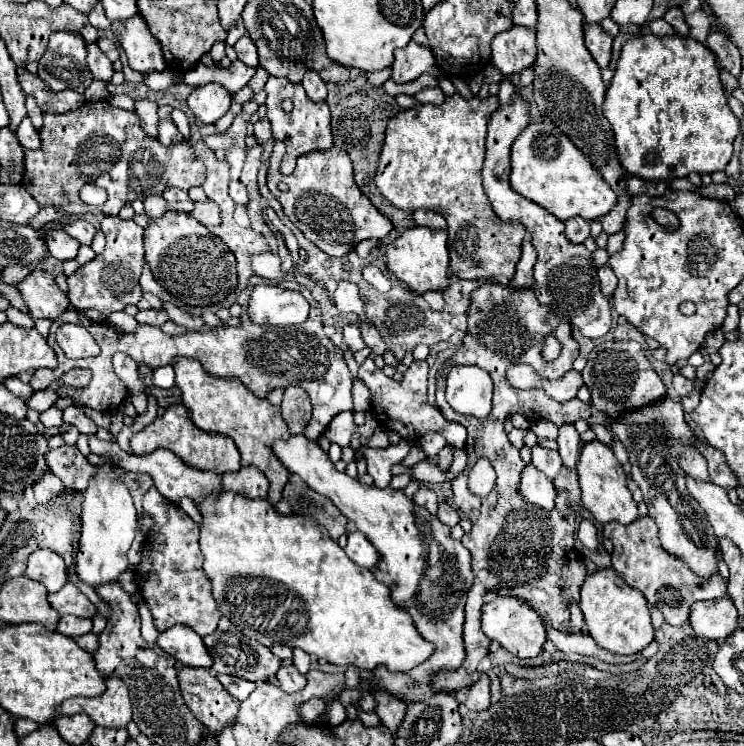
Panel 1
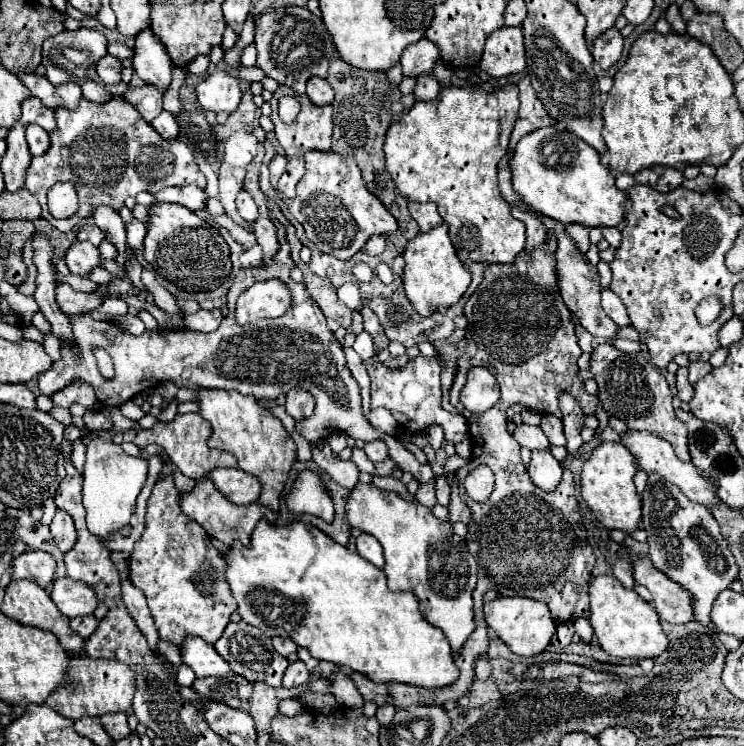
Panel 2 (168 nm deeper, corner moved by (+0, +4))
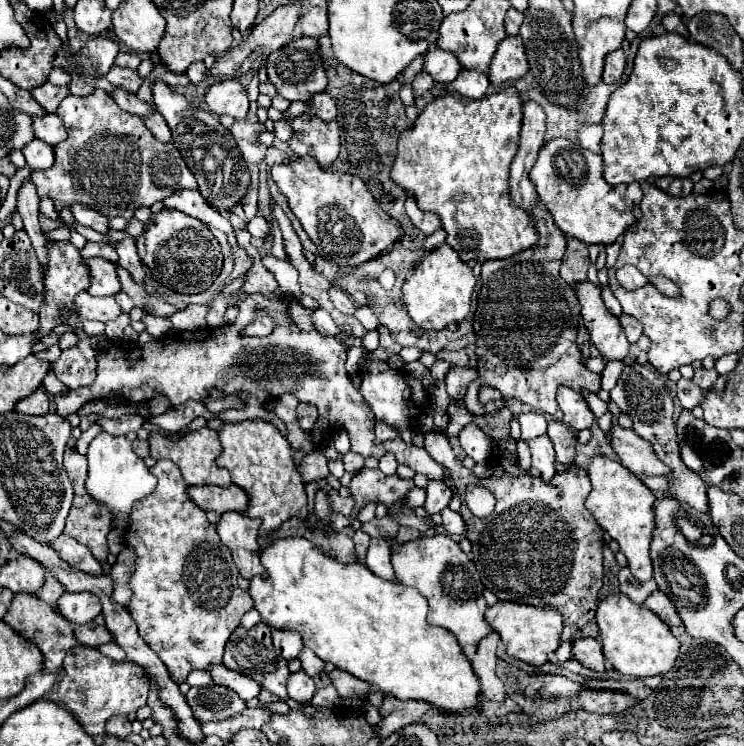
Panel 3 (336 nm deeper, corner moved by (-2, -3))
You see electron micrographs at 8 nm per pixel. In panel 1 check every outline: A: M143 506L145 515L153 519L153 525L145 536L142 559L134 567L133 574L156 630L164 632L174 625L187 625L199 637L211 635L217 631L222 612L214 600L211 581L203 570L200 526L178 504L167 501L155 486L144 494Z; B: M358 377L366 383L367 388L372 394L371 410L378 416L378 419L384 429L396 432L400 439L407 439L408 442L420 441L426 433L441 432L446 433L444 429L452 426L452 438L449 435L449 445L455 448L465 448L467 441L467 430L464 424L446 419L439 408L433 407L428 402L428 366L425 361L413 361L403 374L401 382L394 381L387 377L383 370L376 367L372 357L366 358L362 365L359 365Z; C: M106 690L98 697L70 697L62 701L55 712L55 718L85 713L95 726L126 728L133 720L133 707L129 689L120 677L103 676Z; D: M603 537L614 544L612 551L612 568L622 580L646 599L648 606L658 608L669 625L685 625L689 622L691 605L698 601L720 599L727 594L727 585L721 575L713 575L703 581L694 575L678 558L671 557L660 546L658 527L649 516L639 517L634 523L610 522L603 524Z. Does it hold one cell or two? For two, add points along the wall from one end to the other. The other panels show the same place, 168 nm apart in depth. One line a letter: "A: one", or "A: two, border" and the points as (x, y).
A: one
B: one
C: one
D: one

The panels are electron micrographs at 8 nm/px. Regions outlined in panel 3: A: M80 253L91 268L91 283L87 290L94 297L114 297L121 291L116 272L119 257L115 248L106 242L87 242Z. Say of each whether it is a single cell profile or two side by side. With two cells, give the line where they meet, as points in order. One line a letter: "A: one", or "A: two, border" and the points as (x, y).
A: two, border (85, 259), (103, 258), (115, 265)

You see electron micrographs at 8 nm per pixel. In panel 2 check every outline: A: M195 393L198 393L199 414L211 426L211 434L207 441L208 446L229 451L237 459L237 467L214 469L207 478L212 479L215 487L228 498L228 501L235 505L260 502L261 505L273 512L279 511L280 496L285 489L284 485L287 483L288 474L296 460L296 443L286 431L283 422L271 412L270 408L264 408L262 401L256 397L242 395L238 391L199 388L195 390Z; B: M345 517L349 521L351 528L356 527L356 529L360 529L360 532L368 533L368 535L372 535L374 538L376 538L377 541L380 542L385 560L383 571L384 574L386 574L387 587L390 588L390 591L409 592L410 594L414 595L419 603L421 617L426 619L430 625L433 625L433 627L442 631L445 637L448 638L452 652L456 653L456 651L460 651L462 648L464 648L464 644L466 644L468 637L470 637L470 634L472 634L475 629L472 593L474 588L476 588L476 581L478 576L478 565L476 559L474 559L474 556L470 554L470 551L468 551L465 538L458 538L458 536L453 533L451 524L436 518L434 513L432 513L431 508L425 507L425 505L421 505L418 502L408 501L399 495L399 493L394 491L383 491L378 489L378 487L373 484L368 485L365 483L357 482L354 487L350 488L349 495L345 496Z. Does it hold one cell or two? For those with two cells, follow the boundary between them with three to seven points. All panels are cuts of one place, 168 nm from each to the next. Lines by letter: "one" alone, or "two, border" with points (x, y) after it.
A: two, border (237, 466), (251, 473), (259, 480), (261, 487), (258, 501)
B: one

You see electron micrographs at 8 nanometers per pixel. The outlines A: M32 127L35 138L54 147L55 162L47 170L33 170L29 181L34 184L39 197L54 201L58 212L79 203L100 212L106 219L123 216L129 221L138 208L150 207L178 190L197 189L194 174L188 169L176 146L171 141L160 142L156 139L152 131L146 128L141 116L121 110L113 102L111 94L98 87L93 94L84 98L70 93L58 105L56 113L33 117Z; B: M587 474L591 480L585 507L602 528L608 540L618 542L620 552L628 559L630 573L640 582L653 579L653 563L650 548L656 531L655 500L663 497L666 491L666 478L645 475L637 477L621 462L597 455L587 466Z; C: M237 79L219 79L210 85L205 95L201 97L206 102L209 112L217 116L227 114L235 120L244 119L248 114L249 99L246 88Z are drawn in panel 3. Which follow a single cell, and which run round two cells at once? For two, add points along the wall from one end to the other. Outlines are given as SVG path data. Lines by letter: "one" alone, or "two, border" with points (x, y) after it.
A: two, border (55, 113), (63, 123), (66, 136), (54, 147)
B: two, border (640, 477), (639, 479), (658, 497)
C: one

